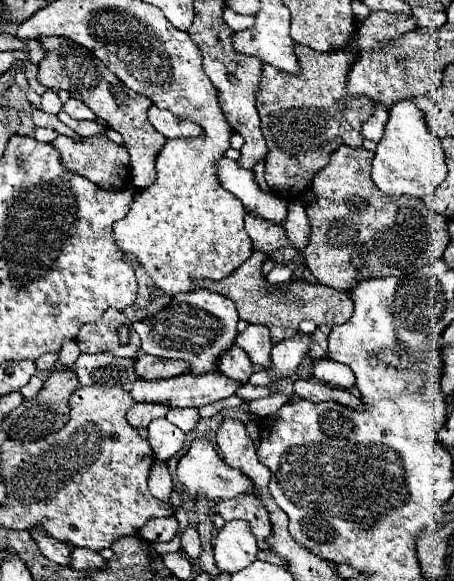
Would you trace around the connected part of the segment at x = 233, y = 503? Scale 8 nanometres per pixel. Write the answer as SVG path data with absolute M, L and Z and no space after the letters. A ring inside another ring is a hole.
M240 494L236 498L228 498L228 500L220 500L216 504L216 512L224 518L224 520L234 520L234 518L242 518L248 520L248 524L252 526L256 538L258 538L258 546L260 550L266 550L266 542L264 538L270 534L270 520L268 520L268 512L266 508L260 504L260 500L252 494Z

